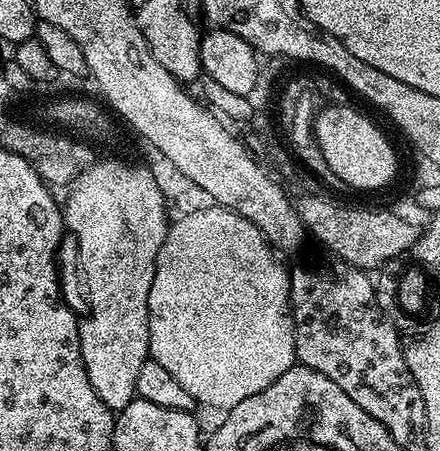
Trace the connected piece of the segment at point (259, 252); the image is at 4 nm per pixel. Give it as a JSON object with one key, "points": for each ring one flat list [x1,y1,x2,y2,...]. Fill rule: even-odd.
{"points":[[215,205,189,215,181,214,177,219,177,223,175,220,168,228,168,236,156,258,154,281,150,285,148,354,151,359,158,361,158,365,162,365,162,369,170,372,170,377,174,377,174,381,178,381,178,385,182,385,182,389,186,389,186,393,190,393,190,397,194,397,197,404,205,403,208,407,227,409,238,405,238,401,246,401,246,397,254,397,254,393,262,393,262,389,266,389,266,385,274,385,274,381,278,381,278,377,282,377,282,373,289,371,296,363,294,324,288,302,288,294,292,288,290,271,287,266,284,268,276,260,277,252,272,244,264,238,263,233,250,221,246,221,246,217,242,217,228,207]]}

